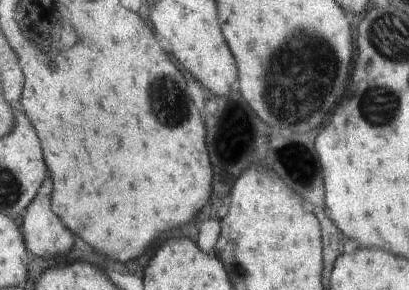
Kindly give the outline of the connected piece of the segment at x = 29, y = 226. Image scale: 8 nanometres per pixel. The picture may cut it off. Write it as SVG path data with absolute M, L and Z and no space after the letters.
M53 178L45 182L37 202L28 208L23 229L31 254L41 257L65 256L75 246L75 234L55 214L53 204Z

